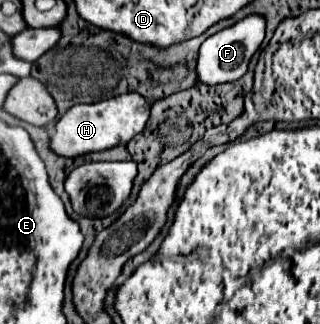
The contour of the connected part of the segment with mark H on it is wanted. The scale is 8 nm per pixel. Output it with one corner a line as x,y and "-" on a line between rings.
127,93
121,97
111,97
91,105
73,105
57,123
55,133
49,137
49,147
59,157
79,157
93,151
111,149
115,145
131,141
143,131
149,119
149,103
137,93

